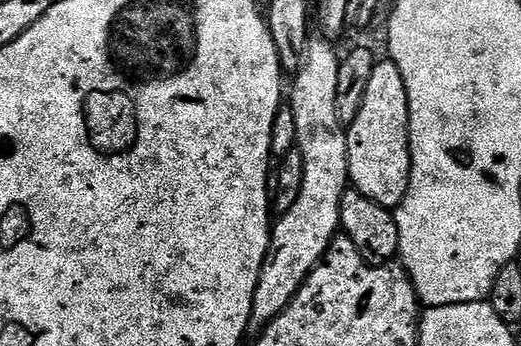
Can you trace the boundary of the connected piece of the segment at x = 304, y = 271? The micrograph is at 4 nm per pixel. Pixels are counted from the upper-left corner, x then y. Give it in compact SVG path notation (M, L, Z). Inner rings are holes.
M321 38L311 39L308 50L306 51L306 57L302 63L302 69L296 73L293 77L294 80L294 93L289 93L288 107L292 110L292 114L296 118L296 138L298 139L296 150L302 156L302 169L304 170L304 182L300 186L300 198L296 198L292 201L289 208L285 209L281 213L282 217L277 217L276 223L272 228L272 235L270 238L270 250L266 254L266 261L262 263L262 269L260 270L260 278L256 282L256 290L254 291L254 301L252 302L252 314L250 315L250 328L254 330L261 330L266 325L271 324L273 320L280 315L280 313L286 309L292 302L292 298L298 291L302 289L302 283L306 281L310 276L310 271L316 267L317 264L321 264L323 256L326 251L330 249L331 242L334 241L334 237L339 235L340 232L340 206L342 205L342 195L348 191L348 181L351 179L350 175L350 151L346 145L347 129L340 122L340 118L336 114L336 81L340 79L340 66L338 61L340 59L339 53L334 53L334 48L329 39Z

